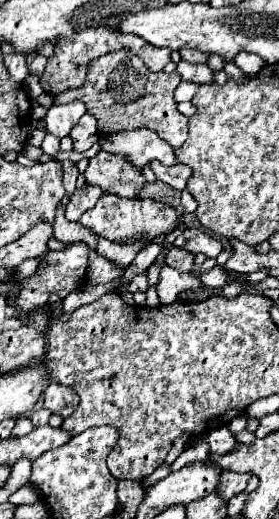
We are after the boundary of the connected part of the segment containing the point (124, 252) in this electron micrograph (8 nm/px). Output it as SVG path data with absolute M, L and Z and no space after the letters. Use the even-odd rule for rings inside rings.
M103 237L97 239L97 253L107 257L117 269L125 269L141 249L143 243L109 243Z

